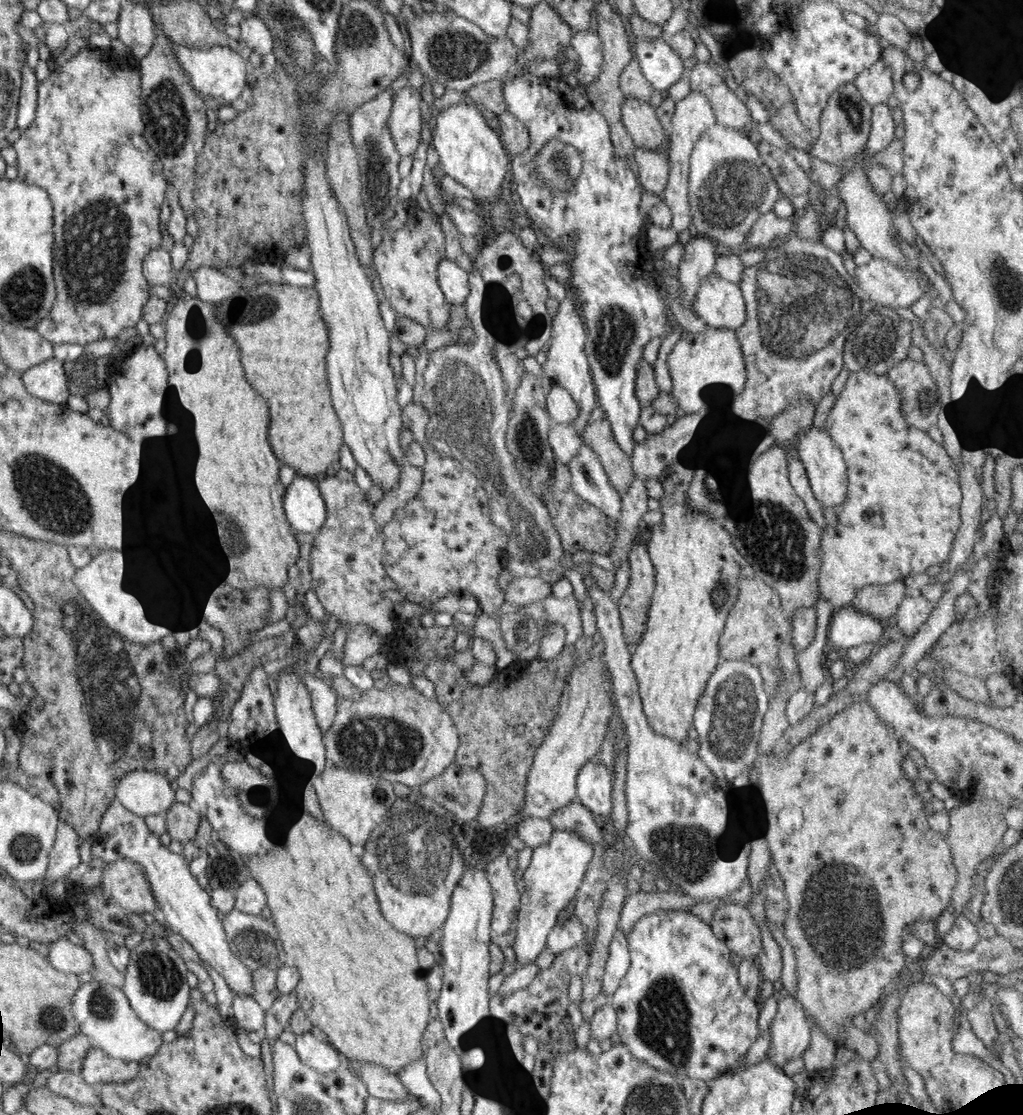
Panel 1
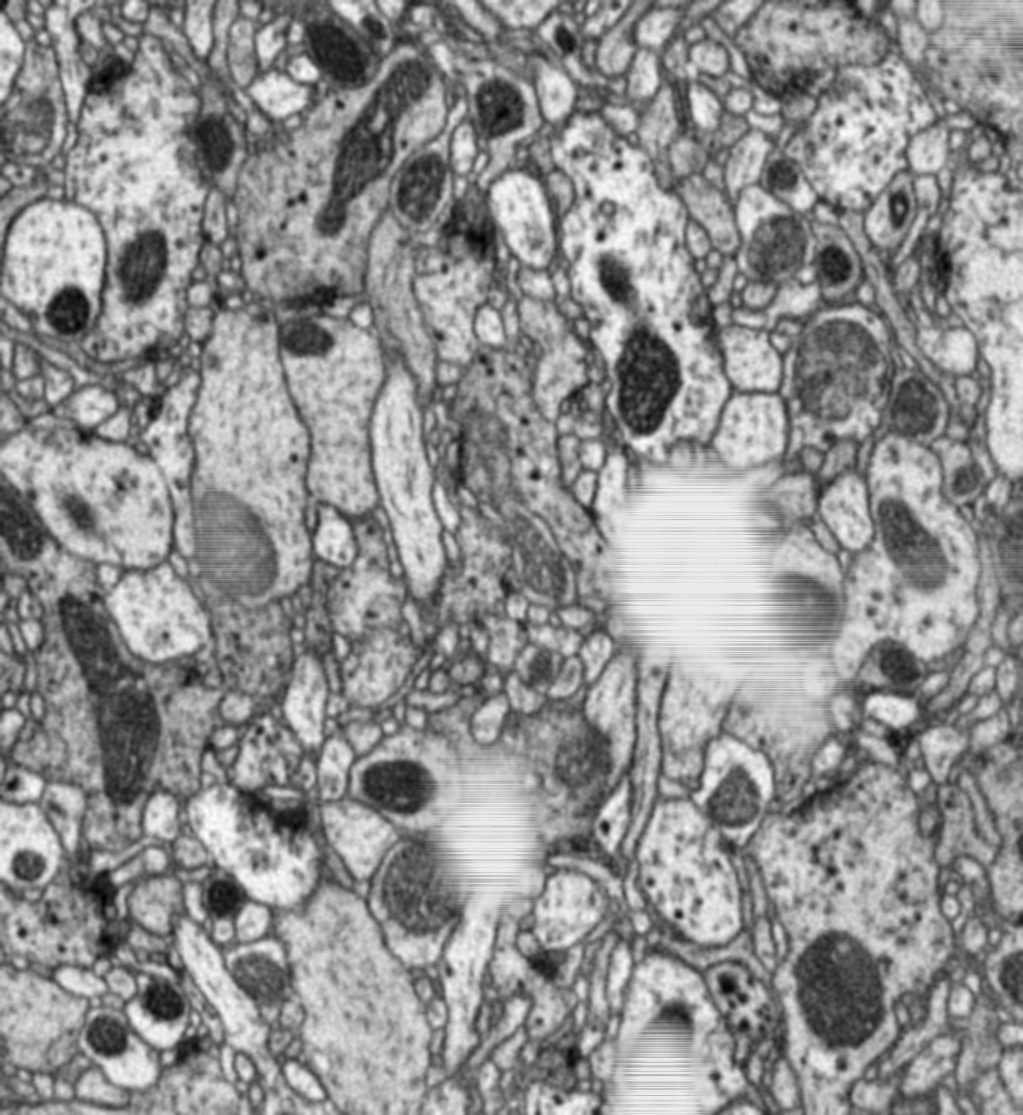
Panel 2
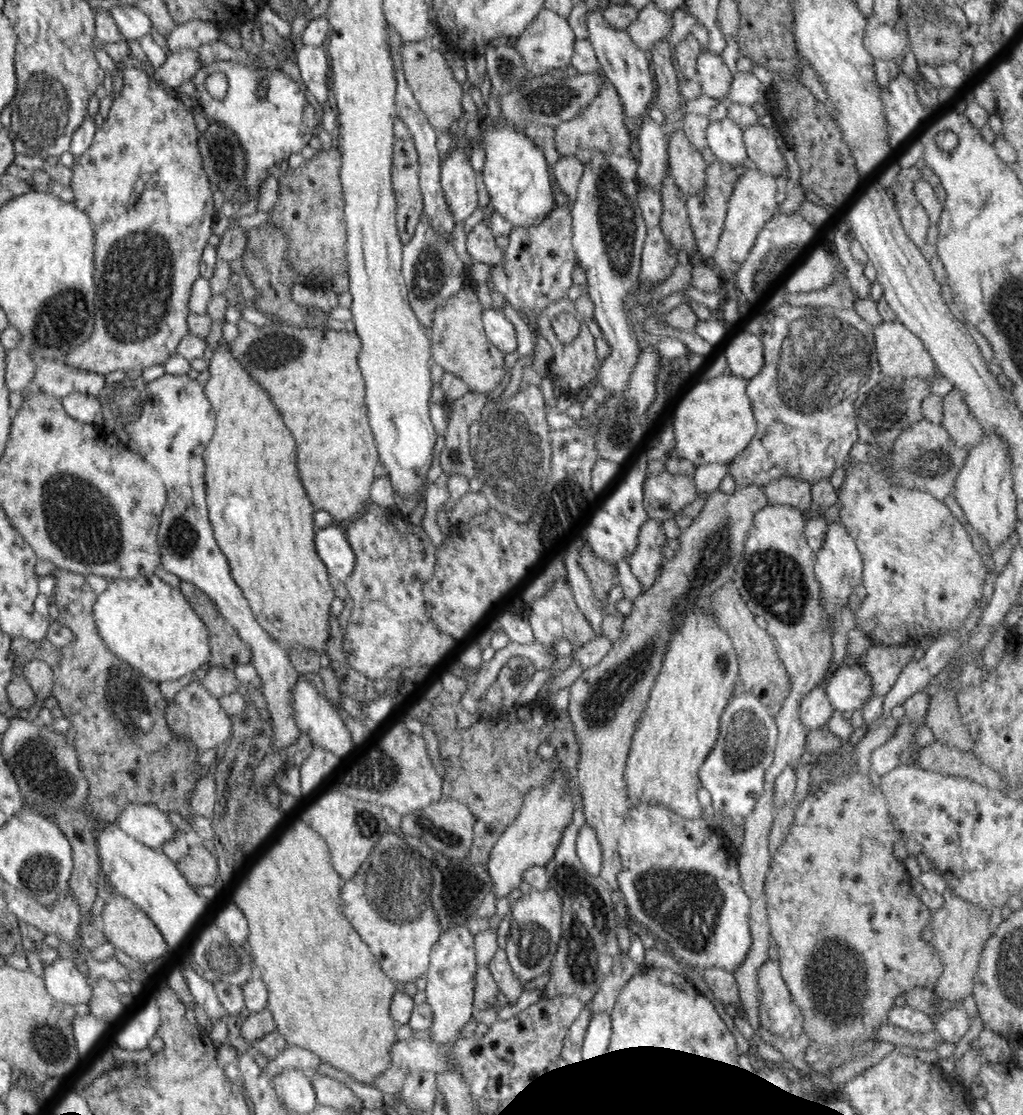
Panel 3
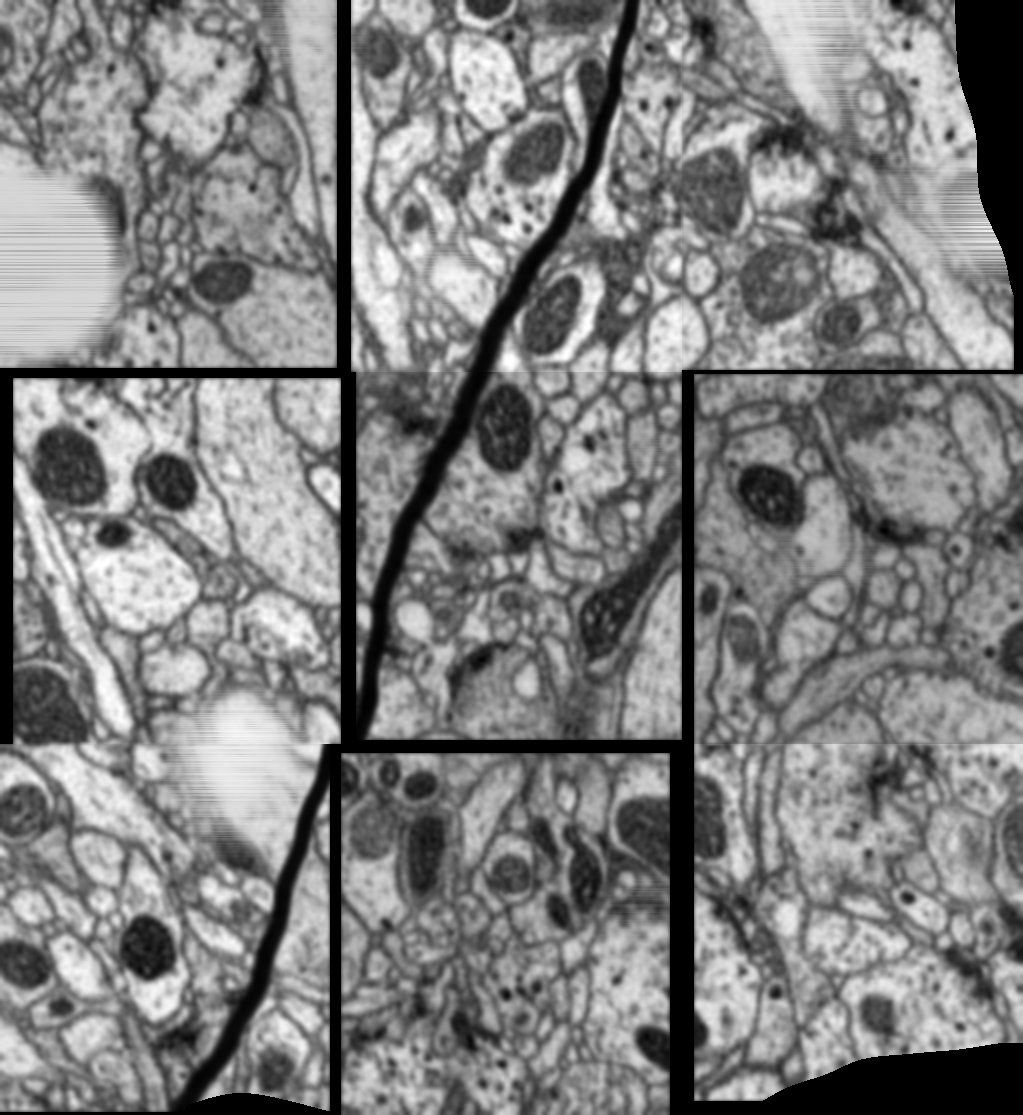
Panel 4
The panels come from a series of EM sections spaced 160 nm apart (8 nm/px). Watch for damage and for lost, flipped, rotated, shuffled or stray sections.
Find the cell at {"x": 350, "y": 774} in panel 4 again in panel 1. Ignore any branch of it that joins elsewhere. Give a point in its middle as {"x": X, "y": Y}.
{"x": 354, "y": 803}

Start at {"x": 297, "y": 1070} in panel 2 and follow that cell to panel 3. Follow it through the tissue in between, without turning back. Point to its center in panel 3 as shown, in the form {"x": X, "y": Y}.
{"x": 296, "y": 1092}

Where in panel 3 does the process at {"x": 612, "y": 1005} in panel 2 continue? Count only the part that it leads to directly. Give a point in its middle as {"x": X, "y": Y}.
{"x": 599, "y": 1034}

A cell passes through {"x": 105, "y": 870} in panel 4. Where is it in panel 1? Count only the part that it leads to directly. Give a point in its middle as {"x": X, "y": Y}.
{"x": 127, "y": 884}

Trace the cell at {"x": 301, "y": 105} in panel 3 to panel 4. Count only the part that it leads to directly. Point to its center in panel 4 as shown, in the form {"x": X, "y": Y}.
{"x": 200, "y": 80}

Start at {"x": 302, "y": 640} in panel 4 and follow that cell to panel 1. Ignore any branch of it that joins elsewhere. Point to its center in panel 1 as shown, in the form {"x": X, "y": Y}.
{"x": 323, "y": 698}

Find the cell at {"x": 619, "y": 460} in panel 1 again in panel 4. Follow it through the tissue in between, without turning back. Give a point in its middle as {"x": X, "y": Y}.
{"x": 590, "y": 373}

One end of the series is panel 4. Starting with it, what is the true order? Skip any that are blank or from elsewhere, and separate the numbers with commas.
4, 3, 1, 2

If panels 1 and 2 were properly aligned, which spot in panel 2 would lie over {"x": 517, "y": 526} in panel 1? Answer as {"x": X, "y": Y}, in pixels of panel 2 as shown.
{"x": 540, "y": 576}

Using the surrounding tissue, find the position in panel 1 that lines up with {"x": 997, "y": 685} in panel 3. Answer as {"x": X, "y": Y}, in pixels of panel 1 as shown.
{"x": 986, "y": 610}

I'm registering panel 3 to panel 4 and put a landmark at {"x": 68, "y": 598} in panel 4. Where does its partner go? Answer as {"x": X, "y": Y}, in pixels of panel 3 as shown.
{"x": 75, "y": 652}

